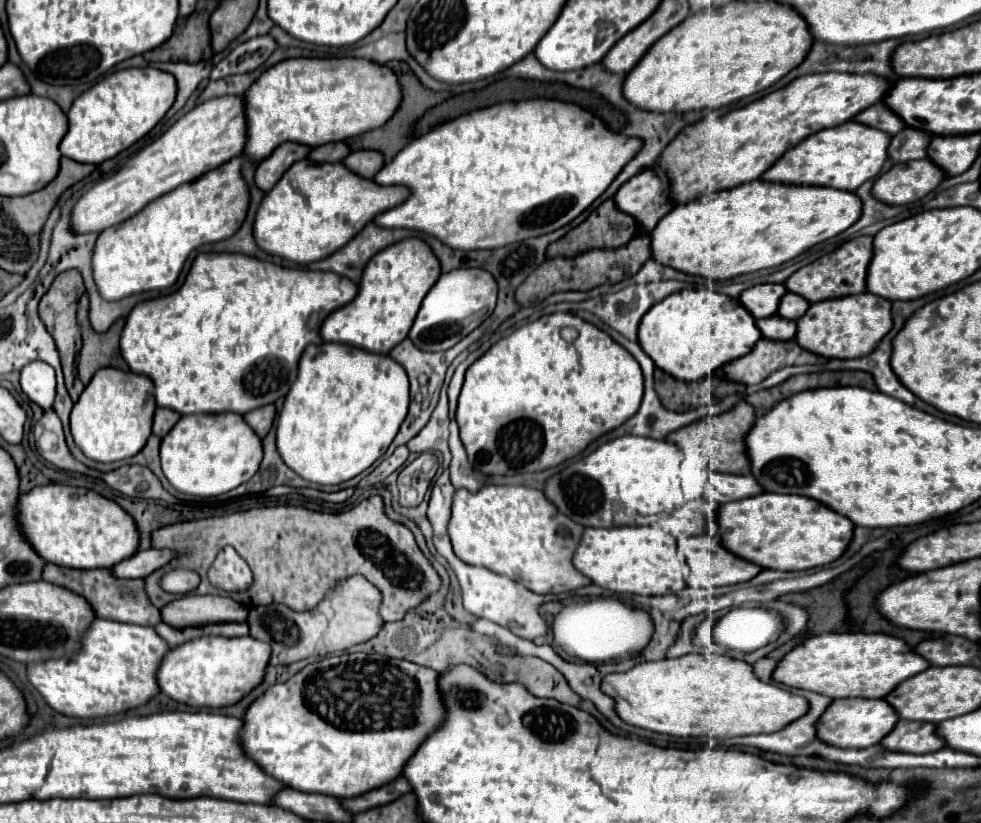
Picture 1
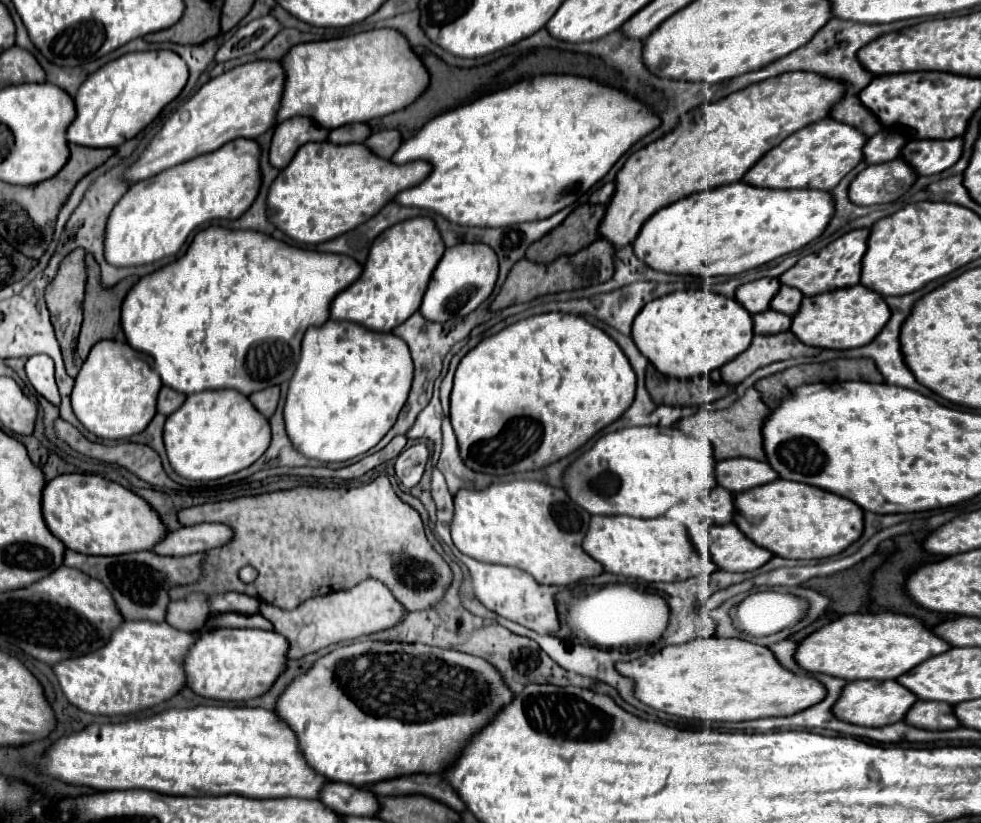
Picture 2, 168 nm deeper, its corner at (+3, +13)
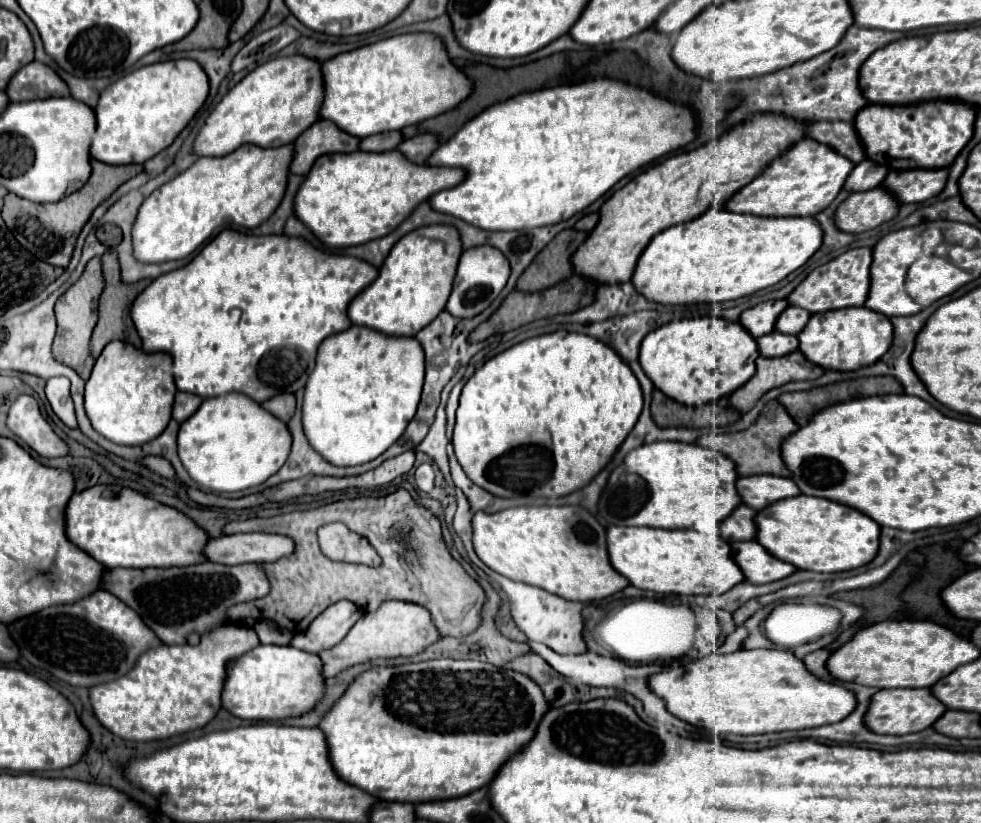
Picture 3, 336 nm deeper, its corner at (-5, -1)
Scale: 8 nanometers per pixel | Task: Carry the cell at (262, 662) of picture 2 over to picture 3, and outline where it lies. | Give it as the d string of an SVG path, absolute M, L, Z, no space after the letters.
M259 644L245 656L227 666L223 706L245 720L283 720L303 716L313 710L325 696L323 662L317 654L293 646Z

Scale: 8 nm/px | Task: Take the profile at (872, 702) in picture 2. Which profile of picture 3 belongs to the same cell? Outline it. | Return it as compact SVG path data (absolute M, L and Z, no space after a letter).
M895 688L895 690L879 690L873 700L871 708L865 716L867 726L877 734L911 734L921 732L935 724L945 714L945 706L941 700L933 696L929 688Z

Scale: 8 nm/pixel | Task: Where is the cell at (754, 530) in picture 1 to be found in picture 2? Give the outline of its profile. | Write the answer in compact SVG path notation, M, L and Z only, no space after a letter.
M773 480L733 498L733 522L755 544L767 548L775 556L793 560L821 560L843 552L863 532L863 510L839 498L837 494L807 486L801 482Z

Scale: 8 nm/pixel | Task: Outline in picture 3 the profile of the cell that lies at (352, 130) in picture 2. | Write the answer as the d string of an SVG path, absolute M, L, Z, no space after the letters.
M383 132L383 134L363 138L361 150L365 150L365 152L387 152L387 150L395 150L401 142L403 142L401 132Z

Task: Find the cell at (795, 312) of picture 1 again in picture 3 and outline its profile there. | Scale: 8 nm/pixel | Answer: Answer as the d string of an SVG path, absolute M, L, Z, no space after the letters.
M787 306L787 308L781 312L775 328L777 328L779 332L783 332L783 334L799 334L799 332L805 328L809 316L811 316L811 314L809 314L807 310L803 310L803 308Z

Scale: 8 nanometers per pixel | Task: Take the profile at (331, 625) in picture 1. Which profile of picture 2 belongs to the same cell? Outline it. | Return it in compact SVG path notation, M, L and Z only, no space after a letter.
M367 578L349 590L315 596L293 610L283 610L275 604L261 602L259 614L267 618L273 624L275 632L285 636L285 640L289 642L287 658L301 658L309 652L317 652L341 640L353 640L359 636L367 636L367 634L391 628L395 626L395 622L399 622L399 618L403 618L405 612L399 606L399 602L395 602L393 594L383 582Z

